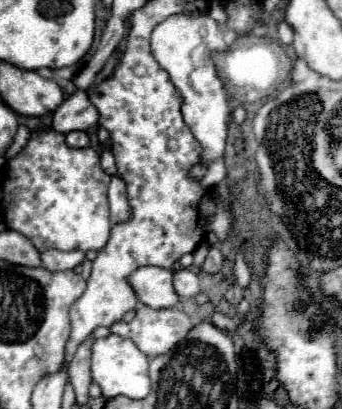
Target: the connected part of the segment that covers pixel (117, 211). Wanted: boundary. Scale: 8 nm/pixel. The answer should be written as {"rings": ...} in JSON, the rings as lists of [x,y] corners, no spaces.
{"rings":[[[113,175],[109,183],[109,205],[111,205],[111,223],[125,223],[131,219],[125,181],[117,175]]]}

